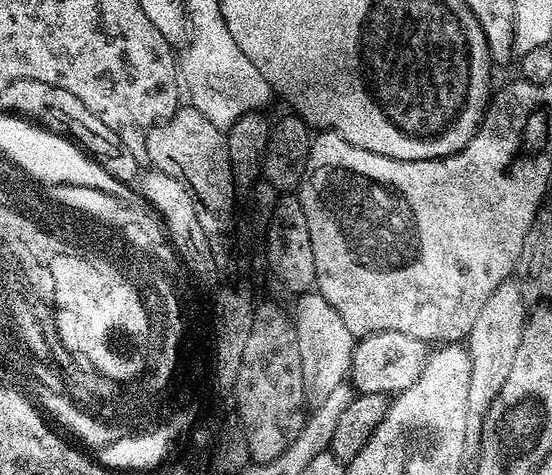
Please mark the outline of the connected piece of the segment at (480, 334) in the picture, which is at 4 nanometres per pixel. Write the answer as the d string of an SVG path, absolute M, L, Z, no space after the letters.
M512 278L503 281L491 298L484 303L479 318L471 329L467 340L467 350L471 357L471 389L467 389L467 441L466 452L476 452L481 443L481 423L485 420L487 409L491 409L491 401L495 401L499 389L503 389L503 381L507 378L519 349L519 341L523 337L527 318L527 301L521 293L521 286Z

